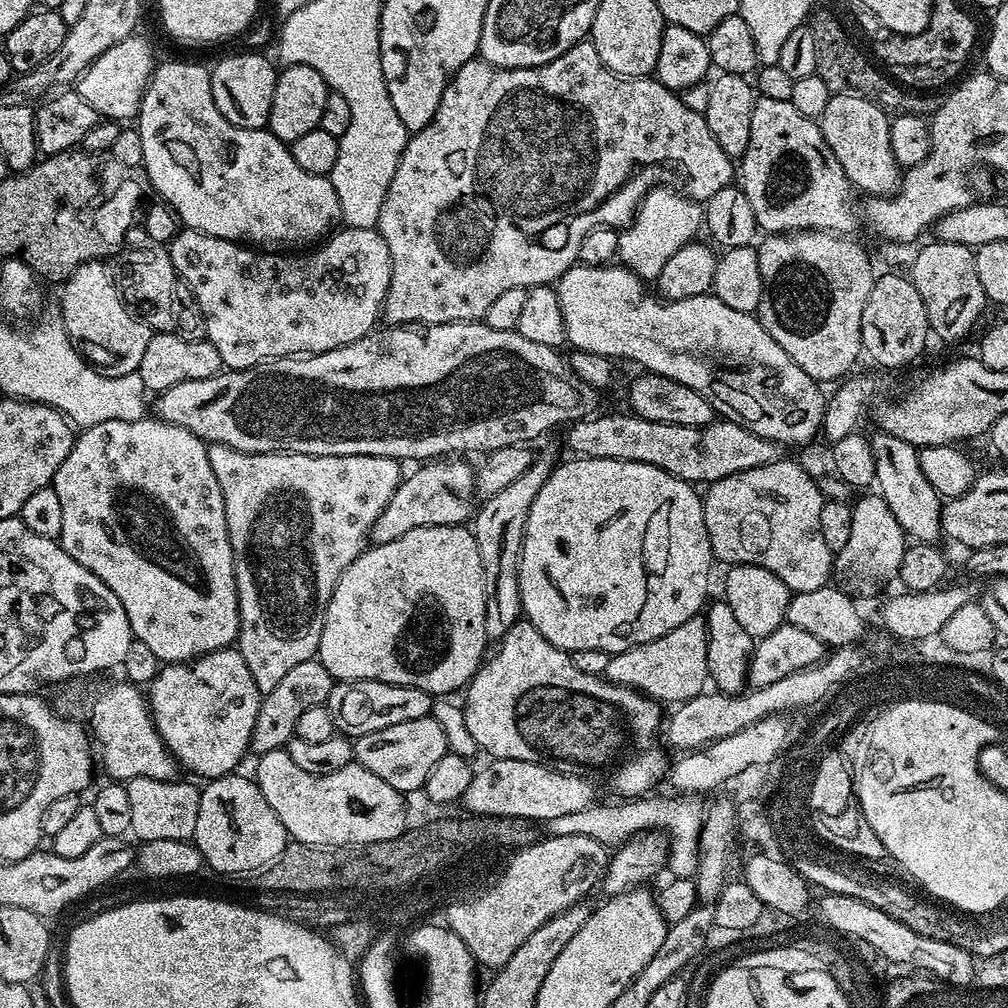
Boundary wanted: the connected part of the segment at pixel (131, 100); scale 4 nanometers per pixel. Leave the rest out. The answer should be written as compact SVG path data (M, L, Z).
M133 34L110 46L110 50L103 52L95 62L88 65L80 79L75 81L74 91L83 100L90 102L100 117L117 122L132 122L139 117L140 103L153 71L151 46L140 34Z

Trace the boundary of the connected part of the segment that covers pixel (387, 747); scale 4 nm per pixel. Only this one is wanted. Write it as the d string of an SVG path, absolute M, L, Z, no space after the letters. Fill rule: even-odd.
M431 715L388 726L384 730L371 731L353 741L355 761L370 769L384 782L389 782L401 794L419 791L432 767L447 752L448 744L444 732Z

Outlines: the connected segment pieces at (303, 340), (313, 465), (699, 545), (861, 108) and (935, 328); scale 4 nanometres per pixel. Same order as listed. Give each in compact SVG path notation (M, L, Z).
M341 227L315 250L303 254L257 250L234 240L214 238L192 228L184 228L172 237L167 250L183 287L189 288L198 306L202 306L208 331L206 338L218 350L221 365L228 370L253 368L277 356L325 352L353 344L377 327L376 319L381 319L388 292L390 254L375 227Z
M208 444L210 470L218 480L224 503L226 530L232 558L234 560L234 582L238 594L238 614L240 615L240 632L236 635L235 647L242 654L258 690L263 694L274 690L279 679L298 662L306 662L317 655L320 646L320 624L324 621L324 608L332 596L338 578L344 569L354 563L366 547L372 523L378 518L390 500L394 490L402 479L401 461L389 456L311 456L310 454L294 454L293 452L239 452L225 444Z
M589 456L568 459L572 460L566 461L565 464L557 463L553 467L542 490L538 490L524 523L524 536L520 540L520 561L516 567L520 606L523 615L536 627L538 634L542 634L542 638L546 638L550 646L558 646L566 653L576 650L600 650L611 654L660 638L662 634L675 628L672 620L682 622L682 618L695 617L705 607L704 595L708 592L708 571L711 570L712 564L714 565L710 538L706 534L701 493L699 491L696 493L692 489L695 487L689 481L666 474L666 470L658 470L658 466Z
M832 94L826 102L825 110L818 117L820 132L824 136L824 146L827 151L834 154L842 166L848 181L853 189L862 188L866 194L887 195L896 191L902 169L896 163L894 154L890 150L890 116L872 100L865 96L849 96L847 94Z
M933 239L932 244L921 243L912 260L910 279L914 290L926 306L928 331L940 340L960 340L980 320L980 311L986 307L982 282L974 266L975 251L958 242Z

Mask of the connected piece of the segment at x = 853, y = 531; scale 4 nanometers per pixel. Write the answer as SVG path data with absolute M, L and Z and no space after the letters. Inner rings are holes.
M872 492L862 497L856 504L851 505L849 534L846 545L835 553L833 557L833 577L841 591L853 598L870 598L884 583L894 580L899 575L902 554L908 545L906 534L901 530L898 520L890 513L885 500L879 493Z

